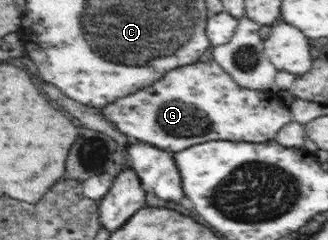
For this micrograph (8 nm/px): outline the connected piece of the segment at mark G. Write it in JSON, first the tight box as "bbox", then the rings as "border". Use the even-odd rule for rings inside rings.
{"bbox":[100,59,293,153],"border":[[[214,59],[174,68],[154,84],[118,98],[100,111],[126,136],[172,153],[212,140],[268,142],[275,140],[278,130],[293,121],[280,93],[238,85]]]}

